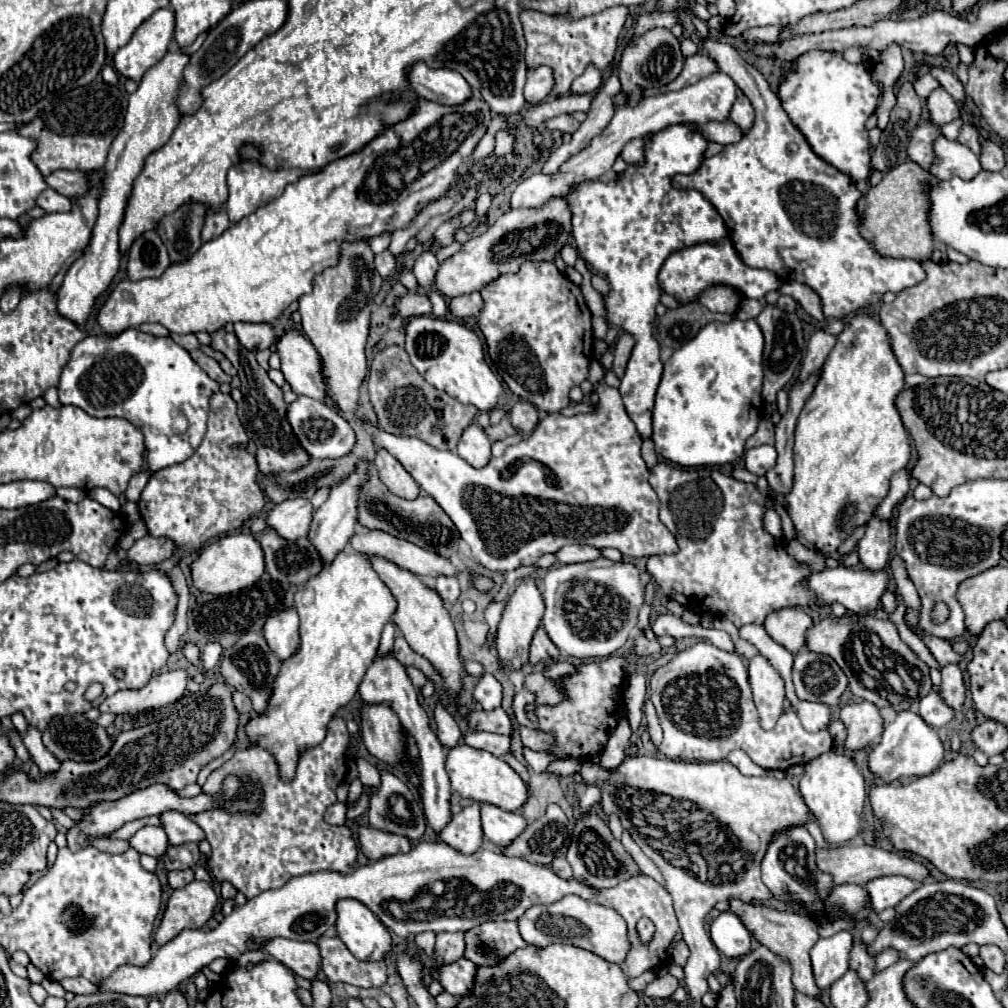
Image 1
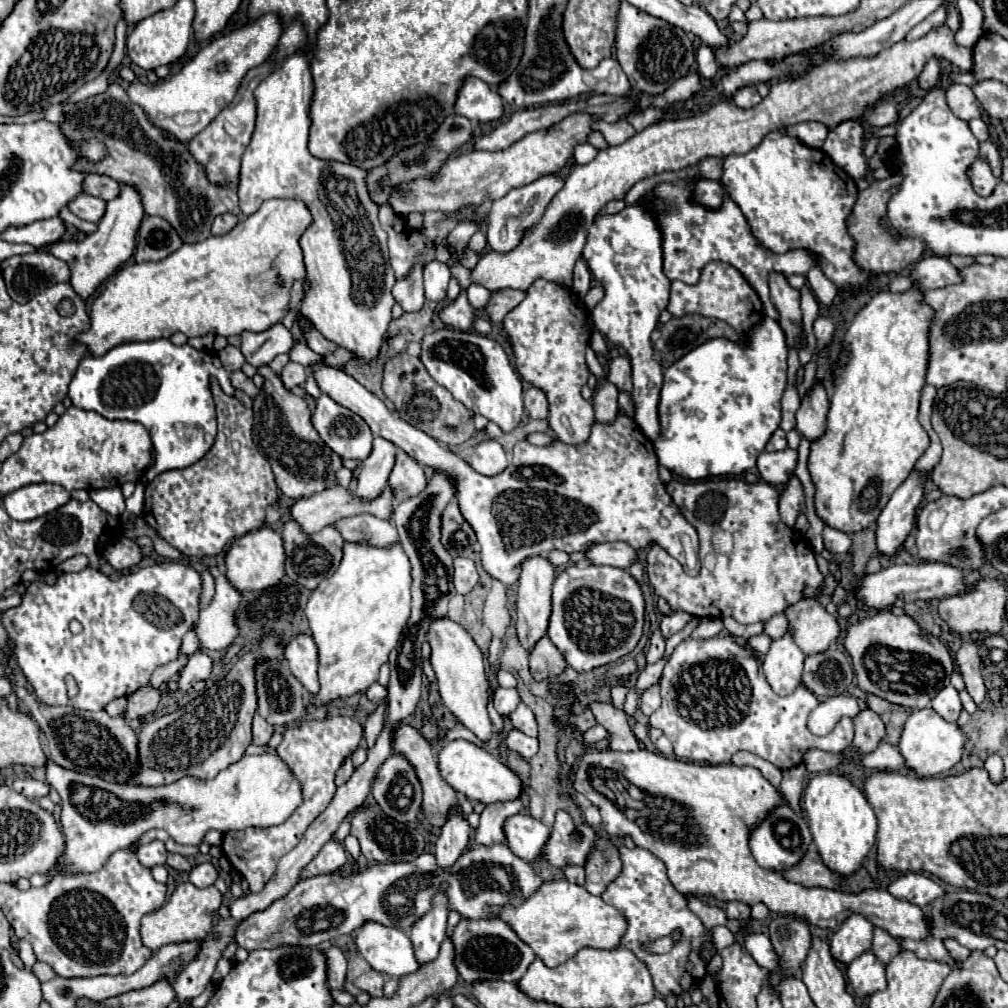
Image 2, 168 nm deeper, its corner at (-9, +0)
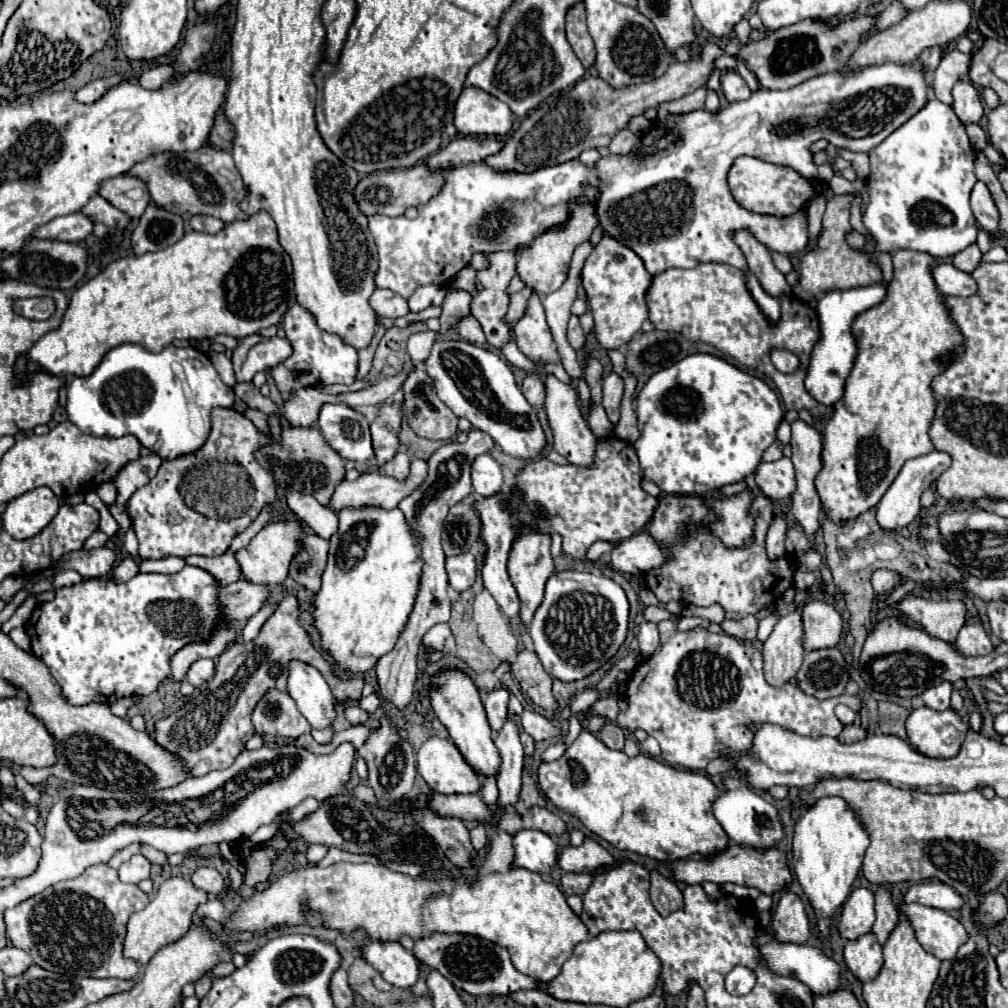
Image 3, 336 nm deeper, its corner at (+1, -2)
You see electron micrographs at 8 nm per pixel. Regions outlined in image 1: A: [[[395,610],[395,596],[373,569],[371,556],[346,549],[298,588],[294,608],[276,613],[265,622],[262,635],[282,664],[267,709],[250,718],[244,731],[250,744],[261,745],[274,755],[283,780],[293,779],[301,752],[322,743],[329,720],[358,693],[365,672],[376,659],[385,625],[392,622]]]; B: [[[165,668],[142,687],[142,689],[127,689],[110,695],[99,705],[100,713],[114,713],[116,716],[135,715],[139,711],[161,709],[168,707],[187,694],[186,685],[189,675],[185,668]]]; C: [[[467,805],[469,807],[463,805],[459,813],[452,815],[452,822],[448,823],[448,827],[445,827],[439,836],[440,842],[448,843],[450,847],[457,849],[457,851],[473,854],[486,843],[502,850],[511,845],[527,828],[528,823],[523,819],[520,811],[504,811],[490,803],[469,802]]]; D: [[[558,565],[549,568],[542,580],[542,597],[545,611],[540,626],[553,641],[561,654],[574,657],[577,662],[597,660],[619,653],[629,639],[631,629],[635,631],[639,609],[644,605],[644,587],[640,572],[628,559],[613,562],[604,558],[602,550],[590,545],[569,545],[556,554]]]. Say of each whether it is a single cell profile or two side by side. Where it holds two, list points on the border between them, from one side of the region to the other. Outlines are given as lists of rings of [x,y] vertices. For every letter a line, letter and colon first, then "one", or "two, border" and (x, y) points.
A: two, border (294, 607), (299, 619), (299, 645), (296, 653), (282, 662)
B: one
C: two, border (480, 803), (480, 823), (485, 843)
D: two, border (603, 558), (560, 563), (558, 565)

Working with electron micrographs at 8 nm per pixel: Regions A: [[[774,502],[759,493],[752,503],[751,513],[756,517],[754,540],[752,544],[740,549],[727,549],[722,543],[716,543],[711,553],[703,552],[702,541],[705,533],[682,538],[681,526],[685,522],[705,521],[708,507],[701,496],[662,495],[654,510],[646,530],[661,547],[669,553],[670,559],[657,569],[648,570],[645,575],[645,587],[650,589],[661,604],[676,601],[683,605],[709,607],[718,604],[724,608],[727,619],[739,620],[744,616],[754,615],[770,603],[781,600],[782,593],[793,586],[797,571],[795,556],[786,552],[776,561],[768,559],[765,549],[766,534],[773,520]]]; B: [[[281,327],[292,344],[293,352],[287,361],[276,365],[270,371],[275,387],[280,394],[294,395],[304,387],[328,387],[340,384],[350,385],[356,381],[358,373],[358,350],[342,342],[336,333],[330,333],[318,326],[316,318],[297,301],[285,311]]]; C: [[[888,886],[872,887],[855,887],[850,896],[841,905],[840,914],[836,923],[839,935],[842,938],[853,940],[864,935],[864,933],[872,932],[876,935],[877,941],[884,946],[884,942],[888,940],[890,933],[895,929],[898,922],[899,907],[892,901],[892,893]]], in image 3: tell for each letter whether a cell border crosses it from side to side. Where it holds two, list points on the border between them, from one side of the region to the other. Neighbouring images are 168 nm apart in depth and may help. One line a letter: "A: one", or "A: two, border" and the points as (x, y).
A: one
B: one
C: two, border (874, 889), (875, 919), (871, 926), (871, 931)

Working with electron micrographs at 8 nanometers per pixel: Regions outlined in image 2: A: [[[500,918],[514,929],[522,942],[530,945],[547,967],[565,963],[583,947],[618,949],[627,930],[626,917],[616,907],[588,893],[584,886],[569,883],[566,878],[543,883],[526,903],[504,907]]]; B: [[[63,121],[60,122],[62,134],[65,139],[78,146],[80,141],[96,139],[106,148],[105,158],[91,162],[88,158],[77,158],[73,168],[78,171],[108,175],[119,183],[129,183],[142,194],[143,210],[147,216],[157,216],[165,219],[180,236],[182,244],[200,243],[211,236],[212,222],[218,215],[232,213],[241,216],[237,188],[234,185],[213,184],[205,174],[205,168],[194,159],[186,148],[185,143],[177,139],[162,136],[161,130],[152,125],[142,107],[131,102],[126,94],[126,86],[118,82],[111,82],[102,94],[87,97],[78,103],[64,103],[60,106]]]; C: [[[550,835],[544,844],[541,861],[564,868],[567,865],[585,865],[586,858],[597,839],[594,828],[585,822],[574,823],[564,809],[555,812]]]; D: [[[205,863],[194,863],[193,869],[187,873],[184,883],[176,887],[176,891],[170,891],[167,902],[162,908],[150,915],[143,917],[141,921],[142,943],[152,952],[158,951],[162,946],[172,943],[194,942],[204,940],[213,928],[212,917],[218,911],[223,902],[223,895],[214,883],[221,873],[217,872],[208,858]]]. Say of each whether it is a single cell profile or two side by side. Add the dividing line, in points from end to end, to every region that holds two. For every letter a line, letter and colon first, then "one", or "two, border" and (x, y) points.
A: one
B: one
C: one
D: two, border (187, 878), (195, 886), (199, 887), (213, 884)

